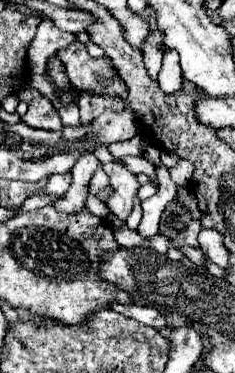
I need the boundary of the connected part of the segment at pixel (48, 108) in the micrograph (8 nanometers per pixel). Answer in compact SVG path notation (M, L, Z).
M31 86L23 88L19 92L19 100L25 100L29 104L27 114L21 116L23 124L27 124L31 128L41 128L41 130L61 130L63 128L59 112L35 88L31 88Z

